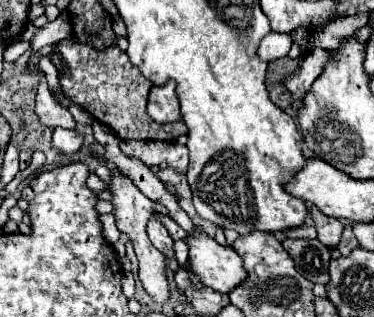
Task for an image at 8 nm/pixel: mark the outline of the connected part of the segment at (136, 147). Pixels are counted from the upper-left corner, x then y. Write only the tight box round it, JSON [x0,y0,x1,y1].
[120,142,188,174]

